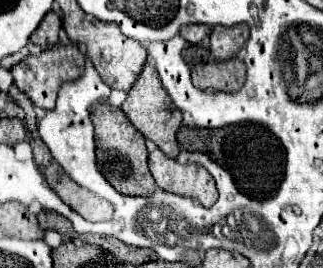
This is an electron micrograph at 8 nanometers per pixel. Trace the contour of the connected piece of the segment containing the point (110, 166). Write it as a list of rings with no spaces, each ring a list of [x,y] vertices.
[[[99,103],[91,111],[91,119],[95,125],[95,145],[97,145],[97,159],[103,175],[111,179],[117,191],[125,195],[151,195],[157,185],[147,169],[147,149],[145,137],[131,125],[131,121],[123,115],[121,109],[115,109],[107,103]]]

